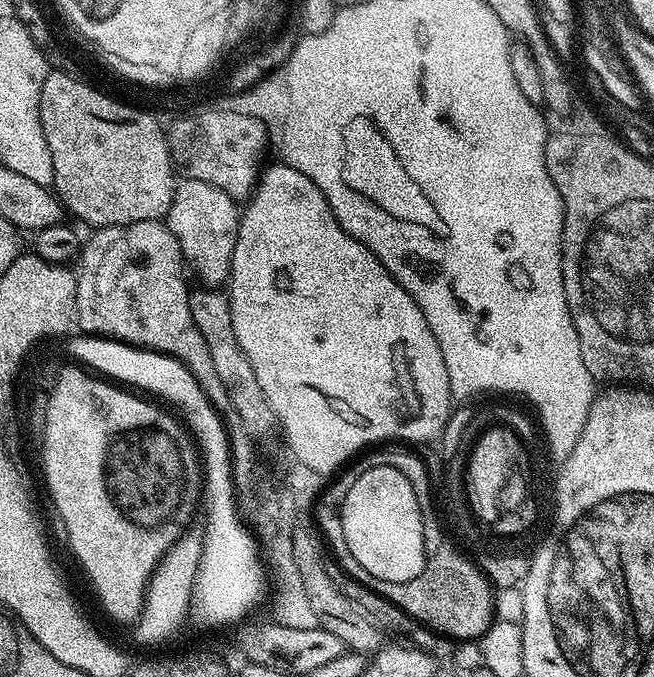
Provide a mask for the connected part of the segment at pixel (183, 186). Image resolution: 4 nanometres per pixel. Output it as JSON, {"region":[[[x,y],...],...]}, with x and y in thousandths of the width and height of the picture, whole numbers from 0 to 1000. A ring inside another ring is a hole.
{"region":[[[286,263],[271,270],[254,329],[266,352],[272,352],[272,363],[278,369],[286,394],[300,400],[300,408],[306,412],[301,415],[307,421],[336,422],[353,408],[369,318],[362,297],[355,295],[352,287],[333,281],[333,275]]]}

